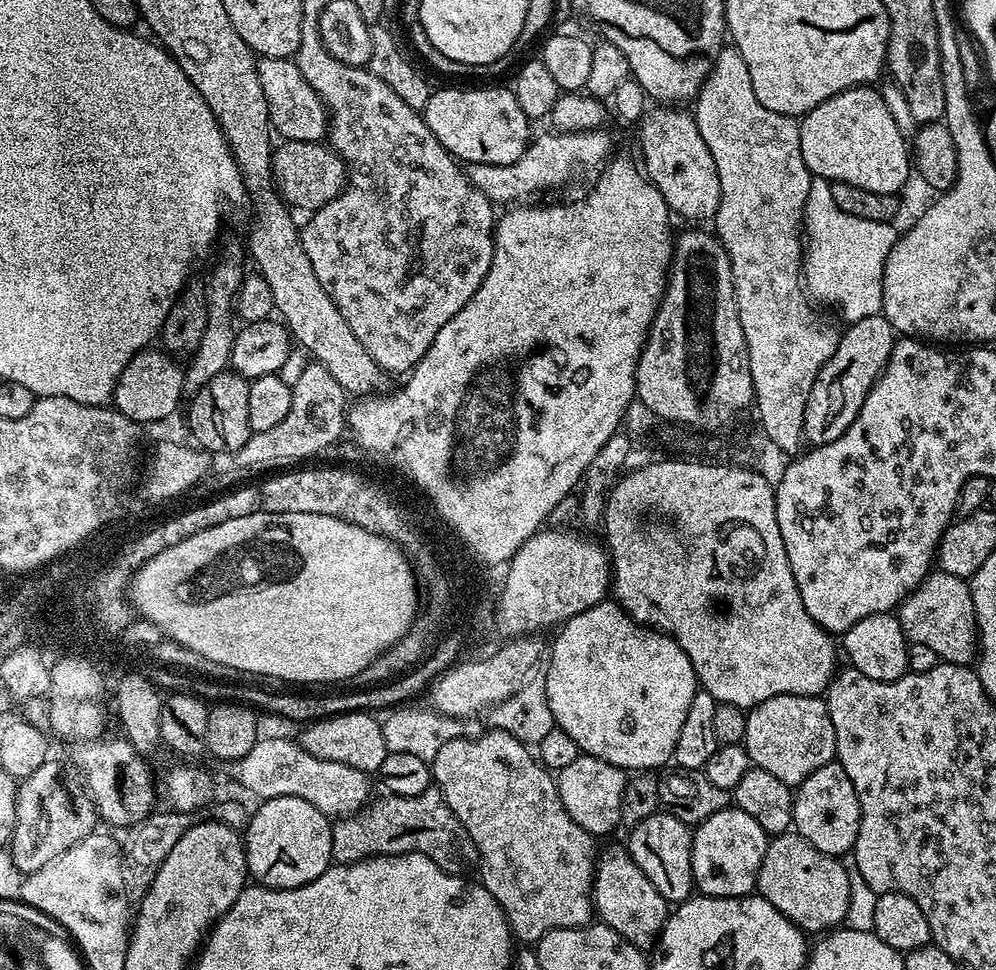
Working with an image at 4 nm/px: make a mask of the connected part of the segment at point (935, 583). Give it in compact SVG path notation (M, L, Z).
M939 570L929 572L927 578L901 602L898 619L907 640L930 646L943 663L968 666L977 659L976 612L972 609L972 589L967 579Z

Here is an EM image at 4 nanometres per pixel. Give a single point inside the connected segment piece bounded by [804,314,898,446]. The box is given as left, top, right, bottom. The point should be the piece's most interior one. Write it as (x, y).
(862, 351)

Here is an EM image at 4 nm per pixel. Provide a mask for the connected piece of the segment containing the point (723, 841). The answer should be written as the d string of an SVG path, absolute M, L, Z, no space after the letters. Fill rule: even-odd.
M729 806L695 825L692 832L692 883L697 893L706 896L746 896L755 889L758 870L764 861L770 837L750 814Z

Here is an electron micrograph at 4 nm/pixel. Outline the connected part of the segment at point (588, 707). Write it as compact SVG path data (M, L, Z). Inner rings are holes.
M601 602L594 605L590 610L578 614L563 622L561 631L556 636L556 641L552 640L550 644L551 656L548 660L548 670L545 674L545 702L547 702L554 721L555 727L576 743L577 749L583 755L593 756L594 759L601 759L602 762L612 764L616 768L623 770L656 770L664 763L673 759L678 734L682 734L682 722L686 722L686 710L690 710L690 702L698 690L698 681L696 671L686 658L686 654L676 645L669 635L659 634L657 631L649 630L643 626L637 626L632 623L617 607L610 602Z

